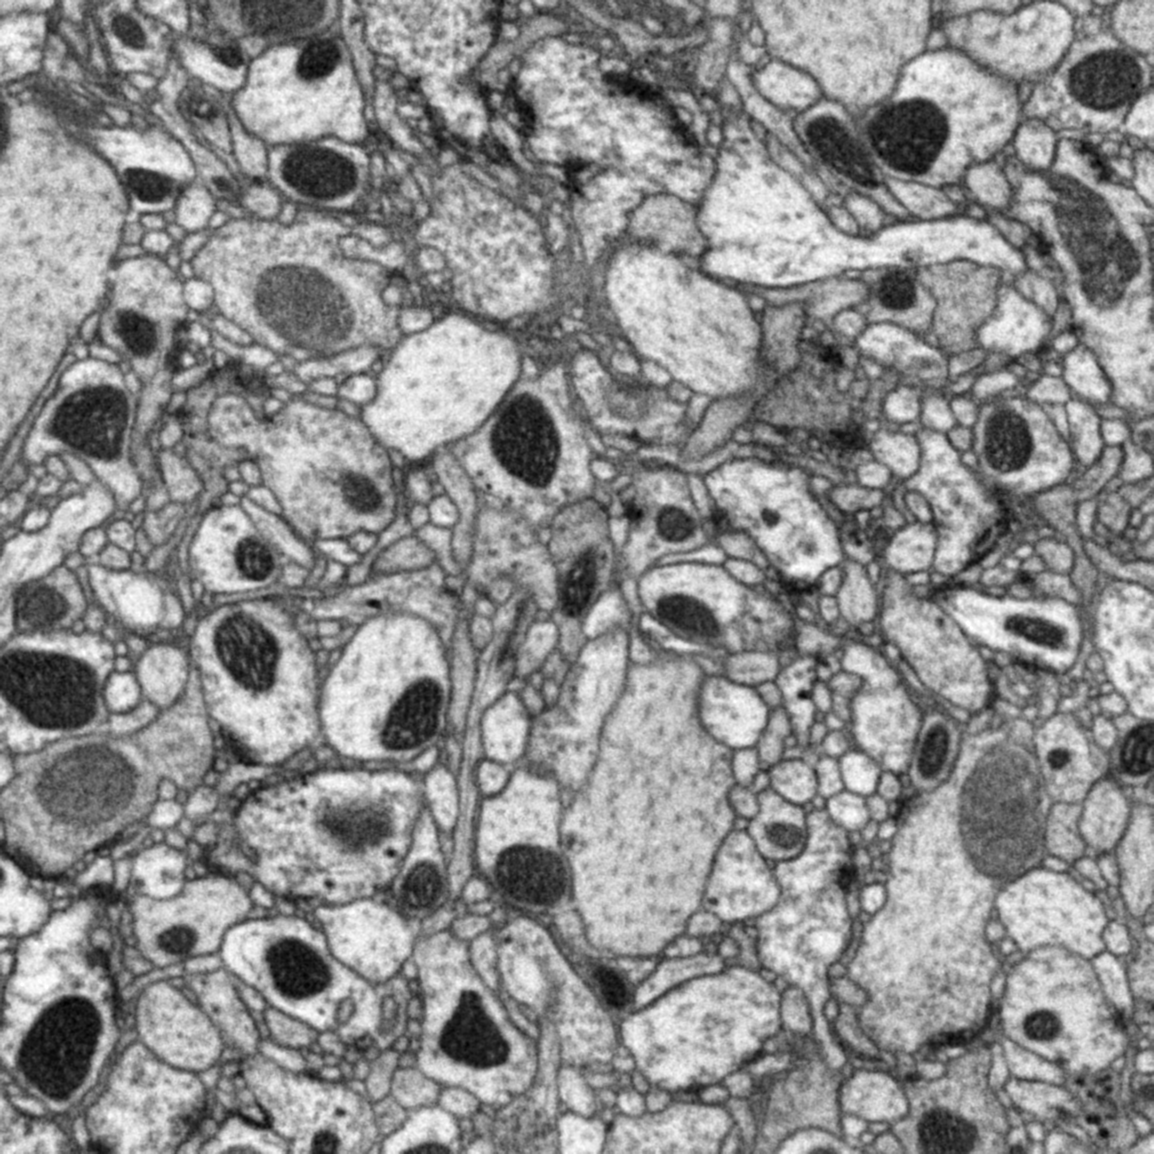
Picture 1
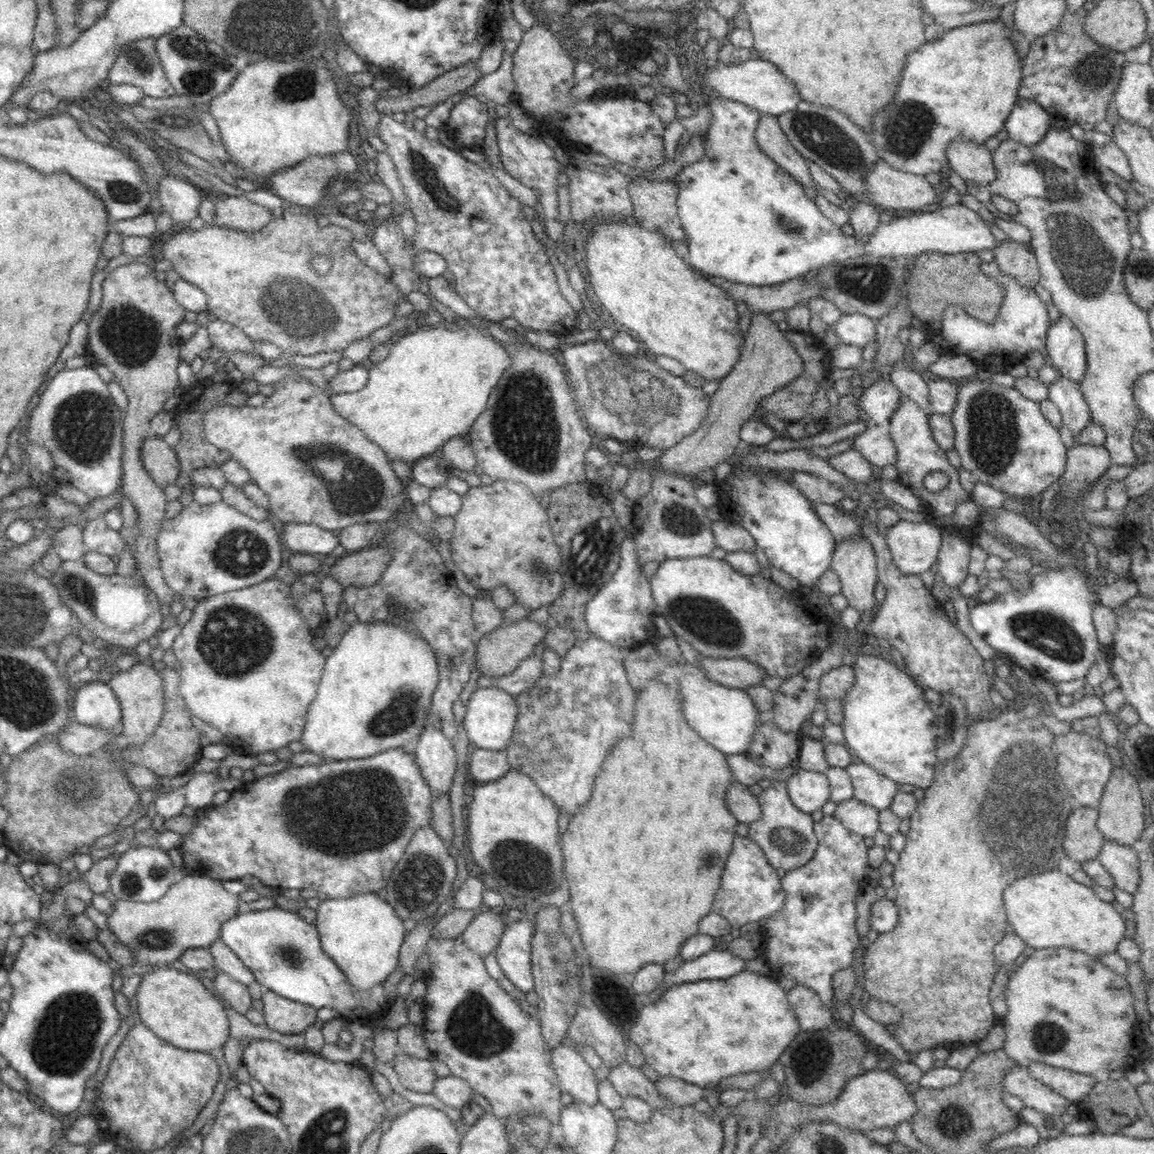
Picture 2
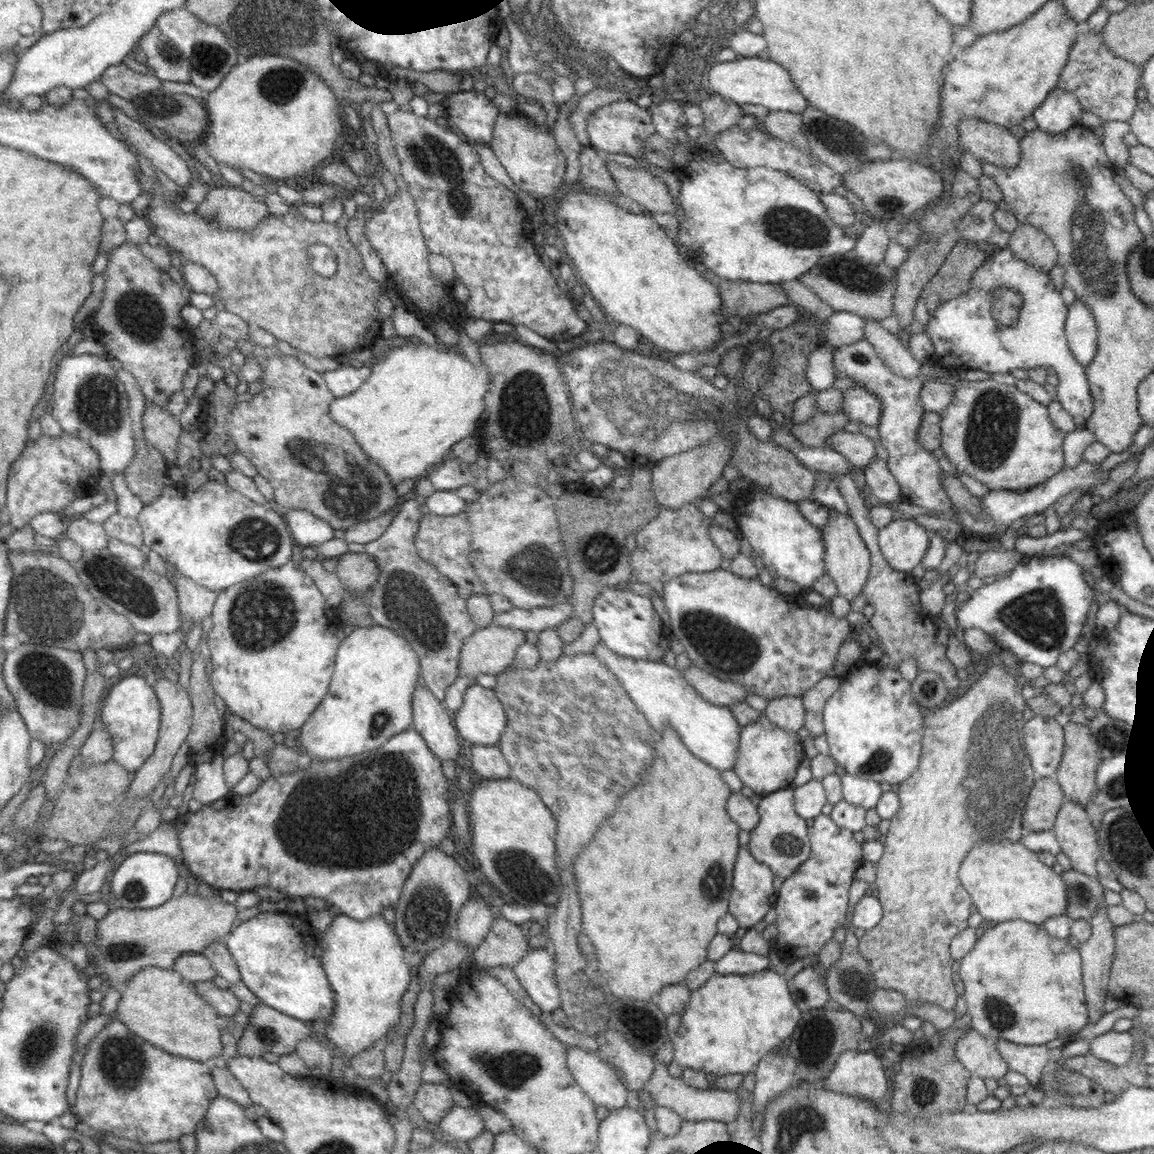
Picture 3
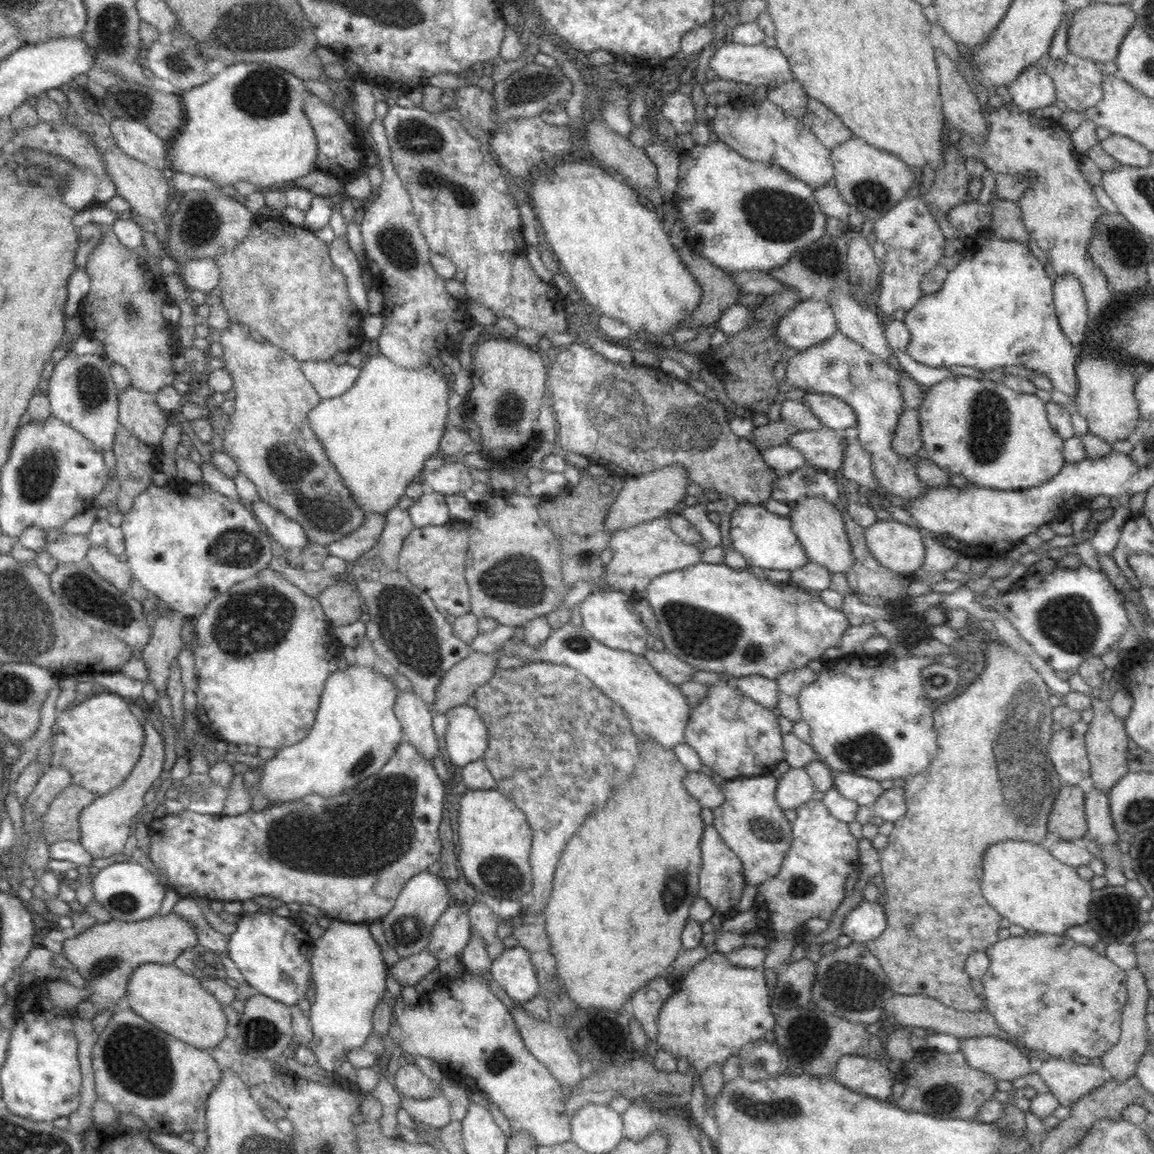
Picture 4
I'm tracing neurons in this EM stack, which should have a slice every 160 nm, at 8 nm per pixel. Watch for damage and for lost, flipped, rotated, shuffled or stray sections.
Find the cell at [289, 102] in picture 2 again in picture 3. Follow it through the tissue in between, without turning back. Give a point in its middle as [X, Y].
[276, 116]

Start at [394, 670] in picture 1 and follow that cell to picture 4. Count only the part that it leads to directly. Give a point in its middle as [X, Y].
[355, 735]

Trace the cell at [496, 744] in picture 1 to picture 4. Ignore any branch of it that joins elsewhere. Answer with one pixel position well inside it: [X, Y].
[466, 737]

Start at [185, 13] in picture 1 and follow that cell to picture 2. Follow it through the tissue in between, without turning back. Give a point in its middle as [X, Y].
[157, 8]

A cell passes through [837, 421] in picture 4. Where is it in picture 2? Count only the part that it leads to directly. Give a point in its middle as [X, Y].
[879, 402]

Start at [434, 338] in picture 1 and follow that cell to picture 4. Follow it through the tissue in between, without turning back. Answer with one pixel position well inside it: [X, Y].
[380, 436]

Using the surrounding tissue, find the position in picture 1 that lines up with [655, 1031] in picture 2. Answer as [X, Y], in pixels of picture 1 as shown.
[651, 1030]

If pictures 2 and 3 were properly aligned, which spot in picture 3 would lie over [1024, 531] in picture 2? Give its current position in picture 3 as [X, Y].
[1016, 528]

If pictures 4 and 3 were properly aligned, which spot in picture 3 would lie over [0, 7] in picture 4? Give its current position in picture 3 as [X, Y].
[6, 7]

